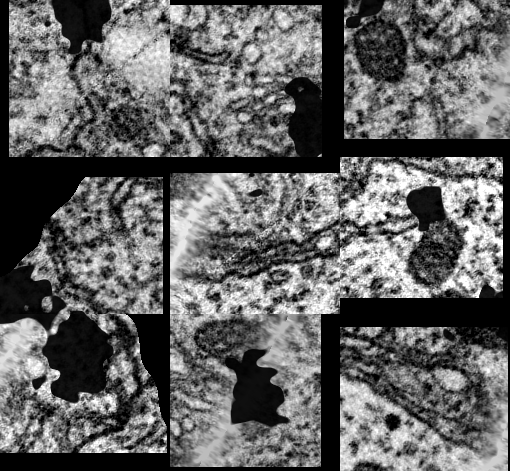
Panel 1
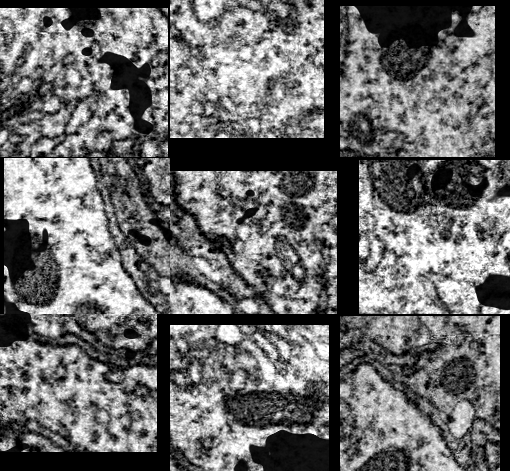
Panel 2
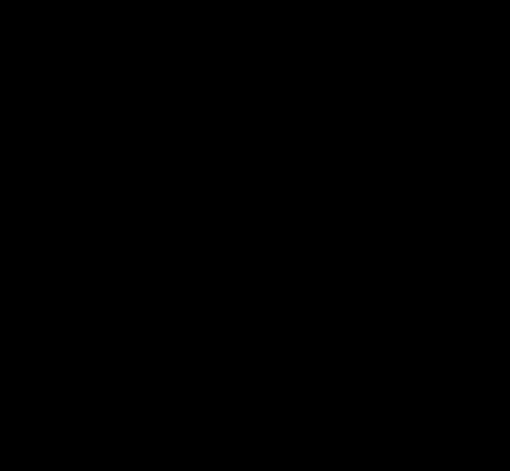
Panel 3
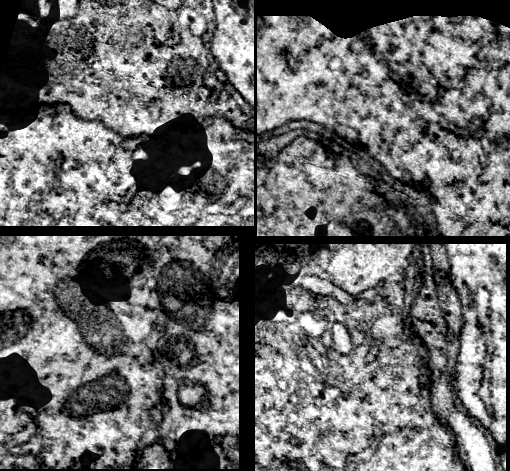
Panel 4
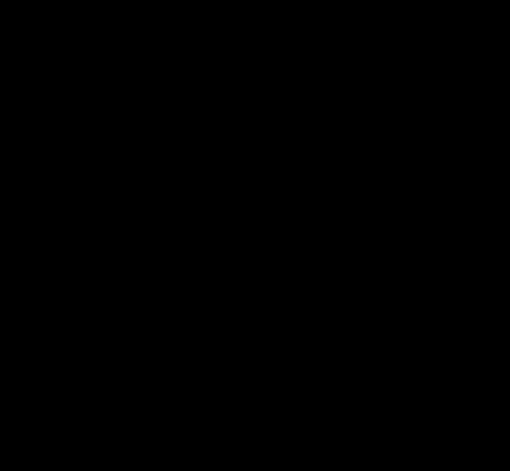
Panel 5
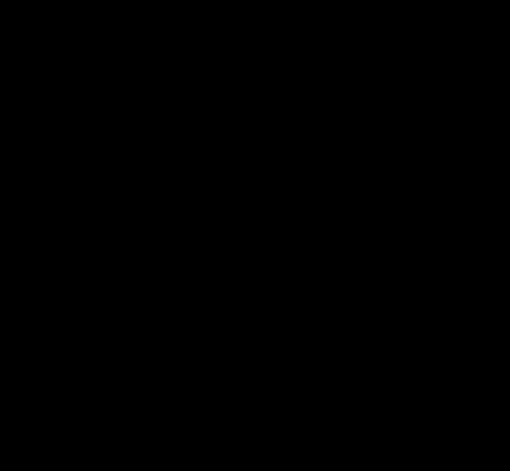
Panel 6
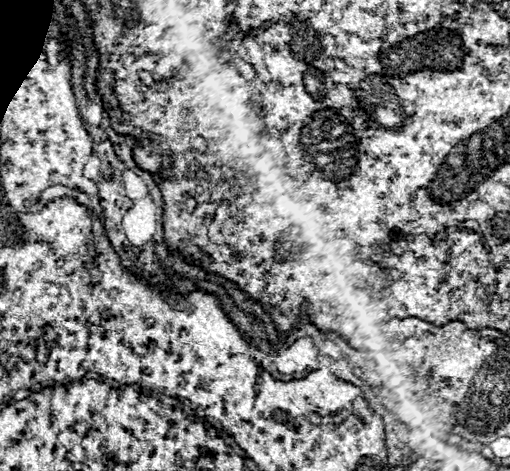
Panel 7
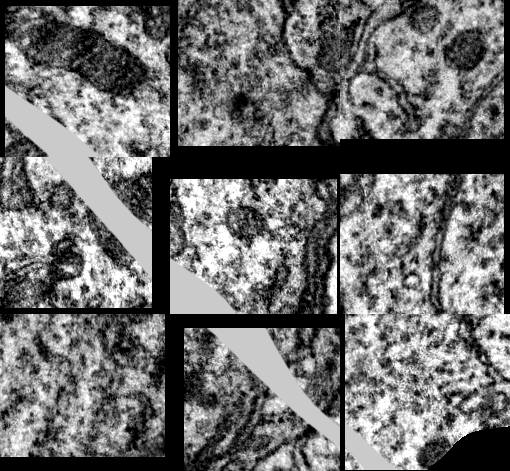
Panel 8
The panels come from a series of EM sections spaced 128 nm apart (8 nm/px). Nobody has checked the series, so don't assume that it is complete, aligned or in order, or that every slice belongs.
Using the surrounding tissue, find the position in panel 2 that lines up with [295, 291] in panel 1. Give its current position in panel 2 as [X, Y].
[67, 383]

